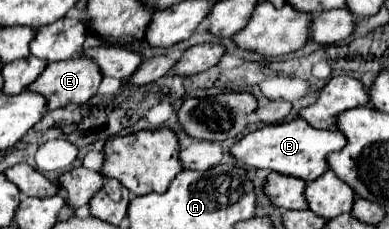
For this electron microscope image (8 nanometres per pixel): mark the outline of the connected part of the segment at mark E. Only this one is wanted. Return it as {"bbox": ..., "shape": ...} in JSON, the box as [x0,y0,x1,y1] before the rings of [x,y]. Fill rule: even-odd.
{"bbox":[27,57,103,111],"shape":[[[73,57],[49,63],[27,91],[43,93],[43,97],[47,97],[47,109],[53,111],[67,105],[87,103],[95,95],[101,79],[103,77],[95,61],[87,57]]]}

